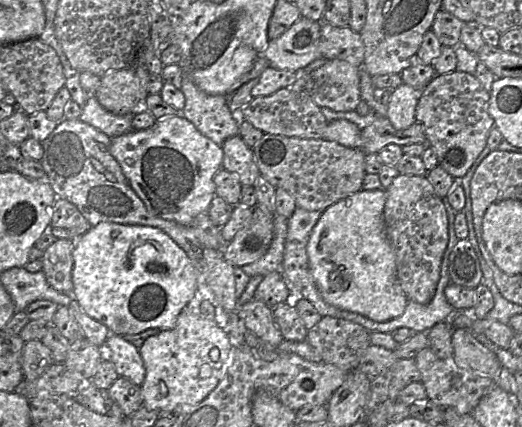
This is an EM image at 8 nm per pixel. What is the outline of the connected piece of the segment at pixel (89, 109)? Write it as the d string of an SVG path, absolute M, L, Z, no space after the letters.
M91 95L82 107L79 120L113 138L135 131L132 120L136 114L115 115L101 106L97 98Z

